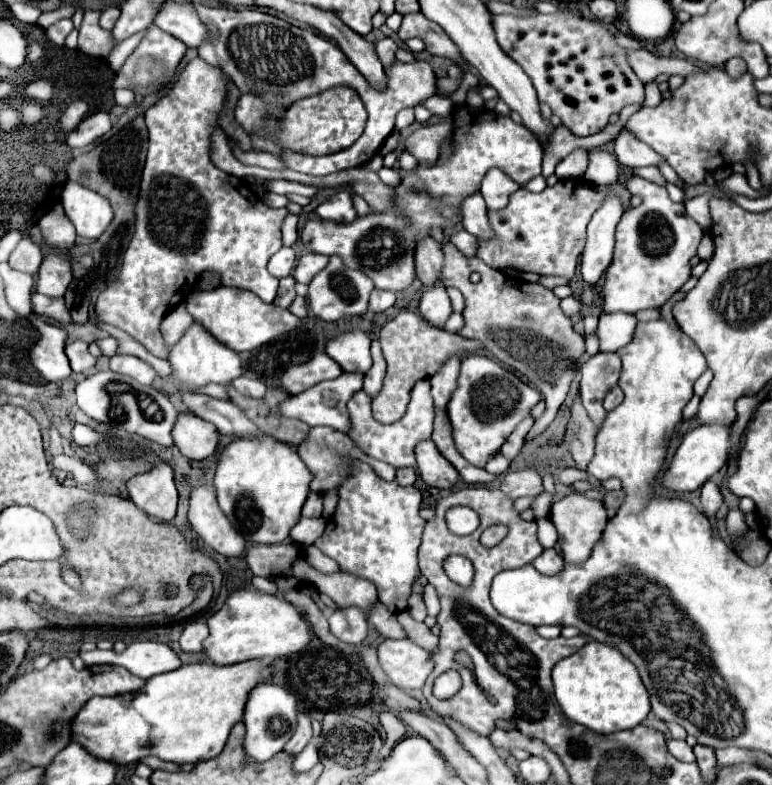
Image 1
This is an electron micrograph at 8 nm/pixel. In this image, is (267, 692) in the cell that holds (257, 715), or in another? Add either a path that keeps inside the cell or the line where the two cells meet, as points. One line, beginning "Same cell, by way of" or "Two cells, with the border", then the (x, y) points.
Same cell, by way of (259, 704)

